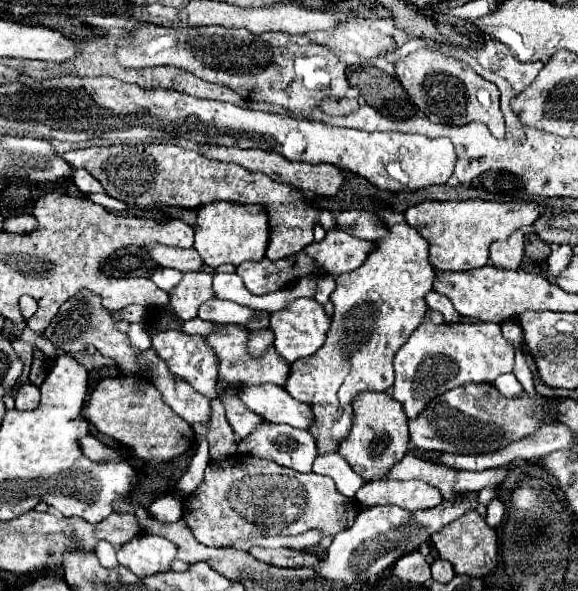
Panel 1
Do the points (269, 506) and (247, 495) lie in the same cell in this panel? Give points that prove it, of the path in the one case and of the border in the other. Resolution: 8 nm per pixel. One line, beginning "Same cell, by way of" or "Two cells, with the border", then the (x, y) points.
Same cell, by way of (257, 501)

